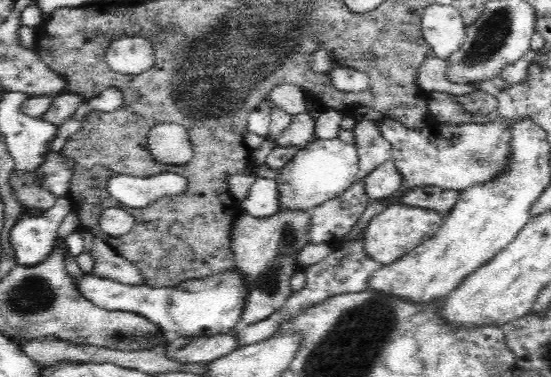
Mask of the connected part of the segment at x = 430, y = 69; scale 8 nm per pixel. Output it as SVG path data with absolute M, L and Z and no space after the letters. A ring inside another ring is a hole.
M433 55L425 58L417 72L414 74L414 85L421 93L430 93L433 91L449 92L458 96L473 96L481 92L481 88L469 85L448 84L446 82L445 70L447 60Z

